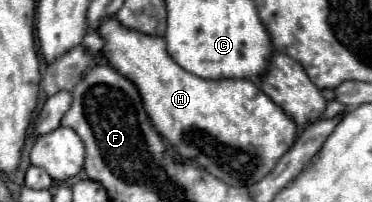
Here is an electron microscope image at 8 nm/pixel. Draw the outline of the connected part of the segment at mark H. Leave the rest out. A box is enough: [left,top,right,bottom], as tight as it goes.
[96,17,296,185]

